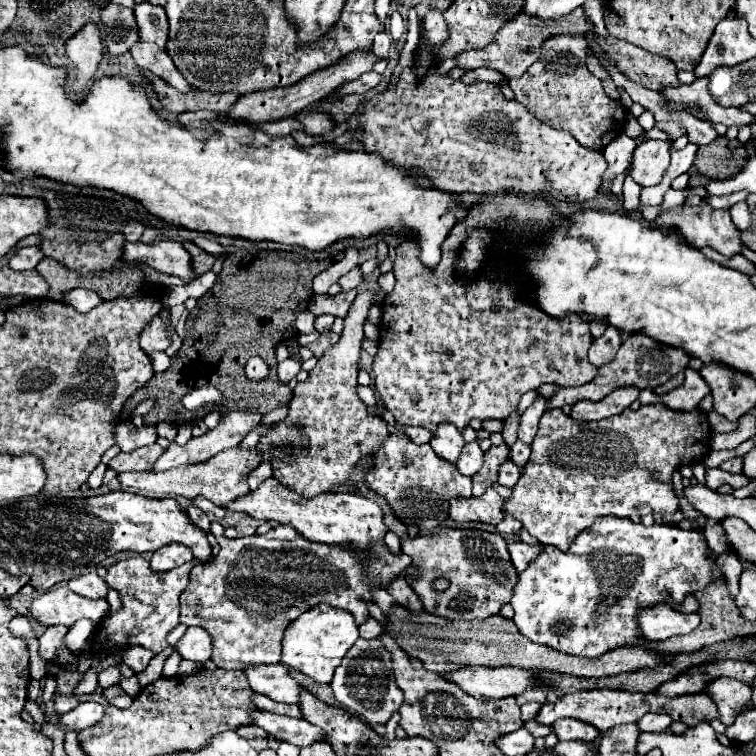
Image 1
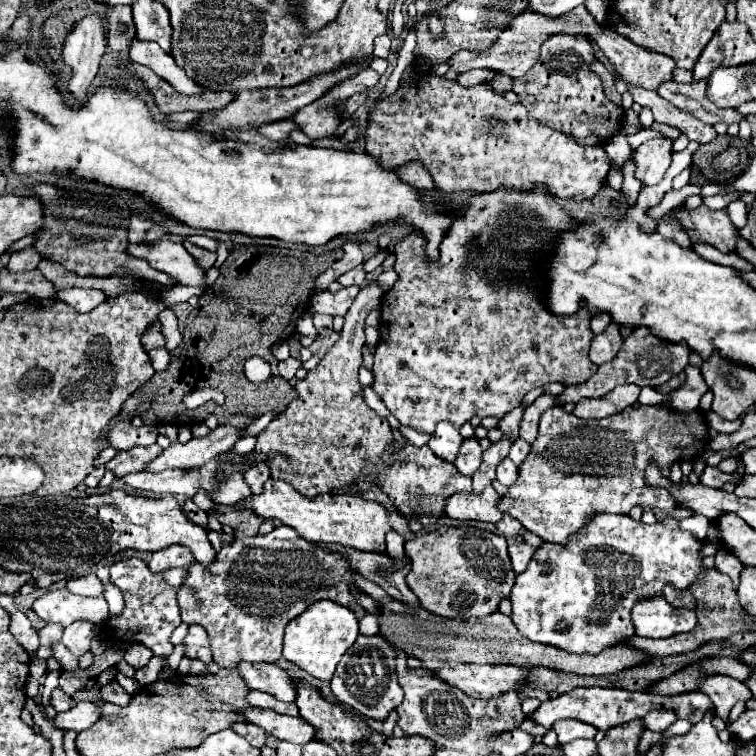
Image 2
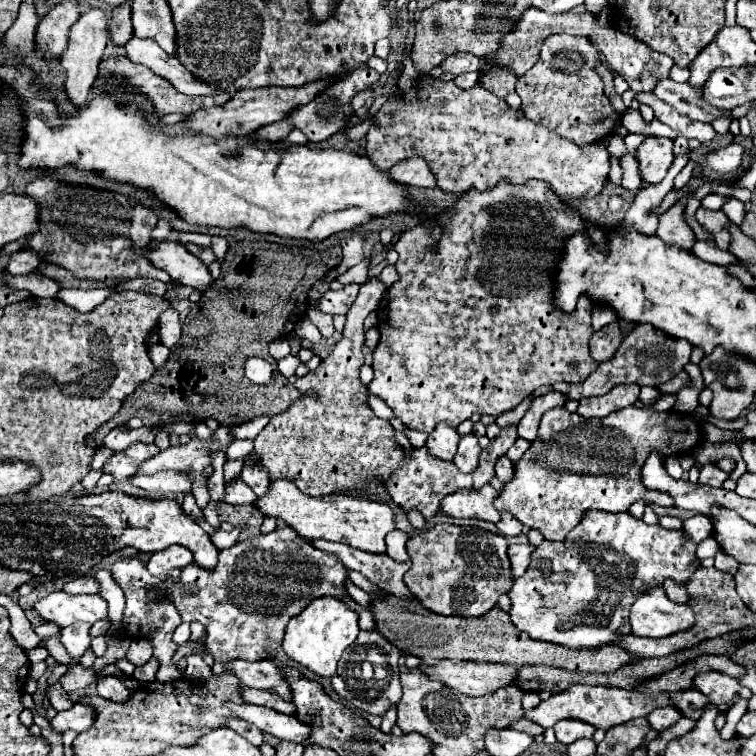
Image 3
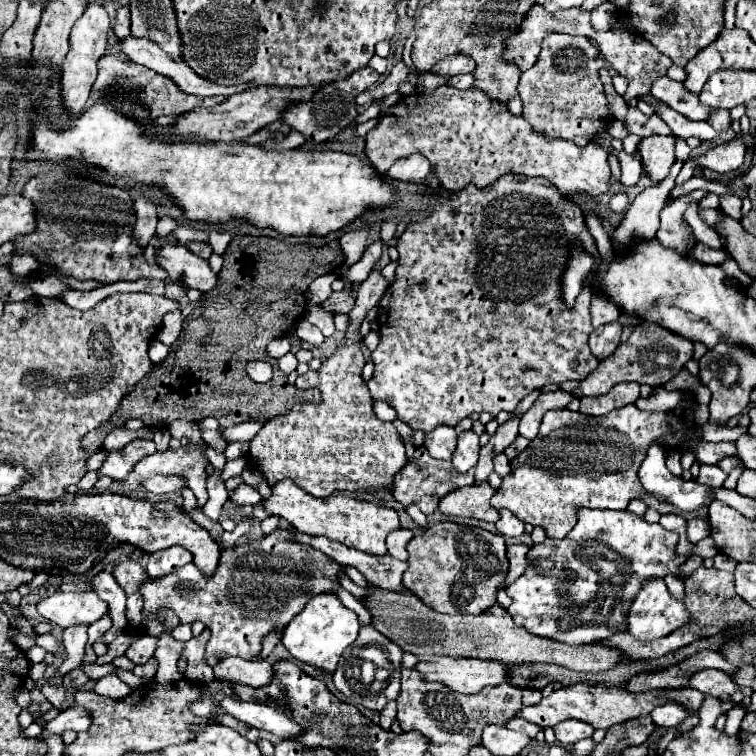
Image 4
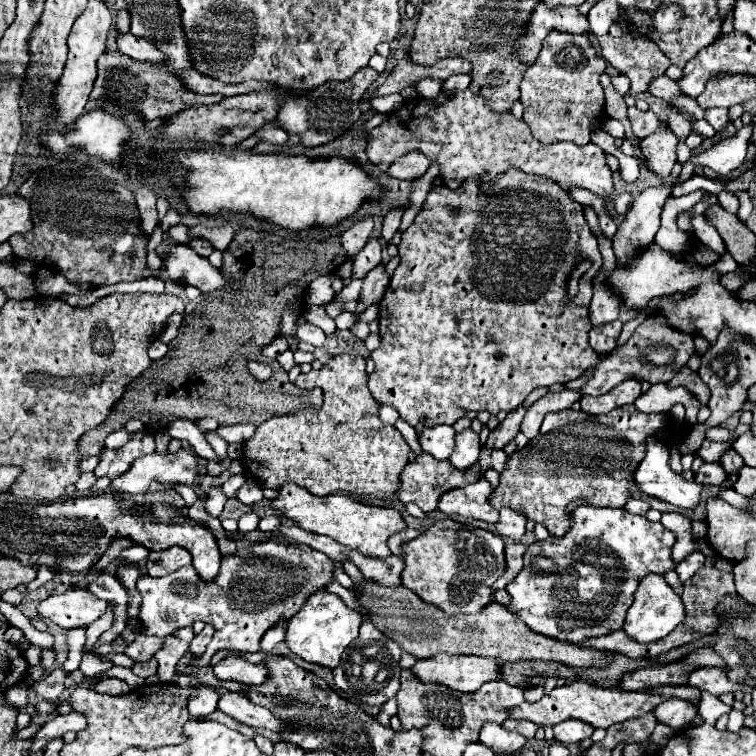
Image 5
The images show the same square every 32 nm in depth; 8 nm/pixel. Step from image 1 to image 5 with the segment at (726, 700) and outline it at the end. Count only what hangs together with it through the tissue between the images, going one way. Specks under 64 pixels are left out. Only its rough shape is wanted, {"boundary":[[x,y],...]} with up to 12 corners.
{"boundary":[[720,668],[690,674],[690,686],[722,696],[740,686]]}

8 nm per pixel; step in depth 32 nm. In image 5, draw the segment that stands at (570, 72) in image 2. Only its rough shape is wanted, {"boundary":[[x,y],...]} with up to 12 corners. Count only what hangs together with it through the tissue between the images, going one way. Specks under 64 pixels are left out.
{"boundary":[[552,30],[520,82],[524,122],[546,144],[602,126],[606,60]]}

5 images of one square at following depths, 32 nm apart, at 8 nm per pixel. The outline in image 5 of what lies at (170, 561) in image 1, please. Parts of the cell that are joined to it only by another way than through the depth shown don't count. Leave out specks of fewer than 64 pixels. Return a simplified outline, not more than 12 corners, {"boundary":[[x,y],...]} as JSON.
{"boundary":[[180,546],[150,552],[148,576],[166,576],[190,562]]}

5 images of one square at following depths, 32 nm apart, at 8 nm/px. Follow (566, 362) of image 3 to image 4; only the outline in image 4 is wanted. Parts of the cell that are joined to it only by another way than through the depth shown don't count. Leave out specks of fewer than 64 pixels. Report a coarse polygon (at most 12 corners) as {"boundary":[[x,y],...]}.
{"boundary":[[548,180],[398,238],[370,394],[412,430],[584,380],[592,292]]}

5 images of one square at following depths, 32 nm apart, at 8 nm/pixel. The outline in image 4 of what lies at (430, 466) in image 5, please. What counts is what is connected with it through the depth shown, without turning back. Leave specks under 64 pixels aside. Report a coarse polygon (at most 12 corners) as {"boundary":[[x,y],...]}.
{"boundary":[[416,448],[392,482],[404,508],[416,504],[426,516],[442,496],[472,486],[456,472]]}

